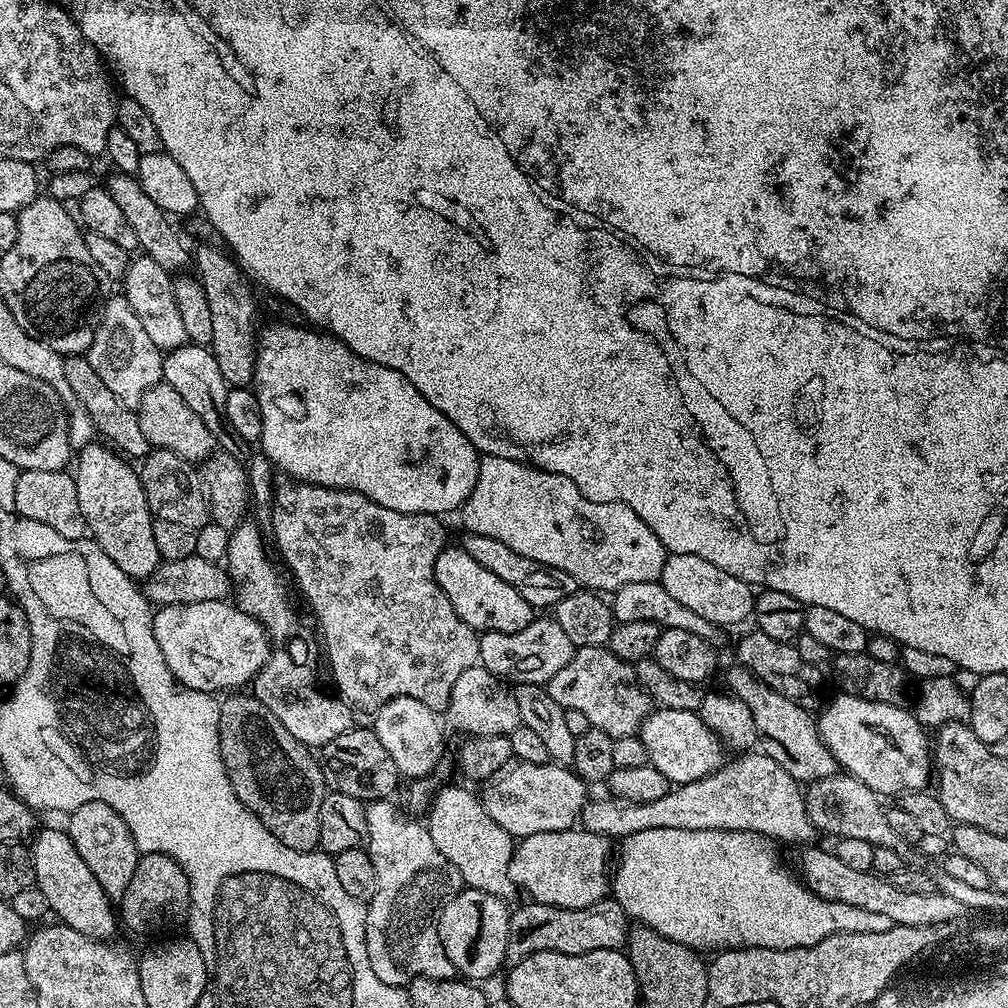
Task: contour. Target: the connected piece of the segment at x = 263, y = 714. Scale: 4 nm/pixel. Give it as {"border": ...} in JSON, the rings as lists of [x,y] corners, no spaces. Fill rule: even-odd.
{"border":[[[228,694],[219,701],[220,705],[220,753],[222,754],[222,762],[226,774],[230,778],[230,782],[234,786],[234,794],[238,794],[238,798],[250,809],[259,820],[265,824],[270,830],[270,834],[274,834],[274,838],[278,838],[278,842],[282,842],[286,846],[290,846],[290,850],[298,850],[299,852],[311,852],[320,848],[320,811],[322,810],[322,802],[326,795],[326,785],[324,783],[324,775],[320,769],[319,759],[306,747],[302,742],[298,742],[298,738],[294,738],[294,734],[290,734],[290,730],[286,730],[286,726],[282,726],[282,722],[278,722],[278,718],[274,718],[274,714],[270,714],[270,710],[266,710],[266,706],[262,706],[262,702],[258,702],[255,696],[251,694]]]}

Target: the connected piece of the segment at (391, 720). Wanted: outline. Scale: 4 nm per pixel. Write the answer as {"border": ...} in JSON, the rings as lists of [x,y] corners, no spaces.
{"border":[[[399,696],[383,704],[374,714],[374,720],[378,742],[382,742],[382,746],[386,746],[390,753],[390,758],[394,758],[394,766],[398,766],[401,777],[409,781],[431,777],[431,772],[439,766],[440,755],[444,752],[445,729],[437,712],[416,698]]]}

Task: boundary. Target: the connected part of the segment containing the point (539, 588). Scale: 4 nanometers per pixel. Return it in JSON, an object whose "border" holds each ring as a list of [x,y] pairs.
{"border":[[[468,532],[465,537],[465,540],[462,541],[464,552],[470,554],[470,558],[474,558],[474,562],[486,566],[486,570],[490,570],[490,574],[498,574],[498,578],[502,578],[502,582],[514,586],[514,590],[518,590],[518,594],[522,594],[522,598],[526,598],[526,602],[534,610],[555,609],[556,604],[562,602],[564,598],[581,591],[582,585],[576,581],[574,574],[566,574],[566,570],[558,570],[558,566],[546,566],[542,562],[534,562],[534,558],[526,558],[522,554],[510,550],[510,546],[498,542],[498,538],[486,538],[482,534],[473,532]]]}

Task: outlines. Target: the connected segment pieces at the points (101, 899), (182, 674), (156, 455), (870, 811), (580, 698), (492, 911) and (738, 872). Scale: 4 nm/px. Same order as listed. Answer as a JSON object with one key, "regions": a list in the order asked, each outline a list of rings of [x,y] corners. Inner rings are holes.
{"regions":[[[[63,827],[43,828],[35,833],[30,851],[36,875],[34,887],[42,890],[42,898],[46,898],[49,913],[59,923],[78,930],[78,934],[86,934],[95,940],[111,941],[115,937],[112,935],[116,932],[116,924],[118,928],[118,912],[113,901],[109,900],[98,878],[94,878],[90,866],[86,866],[86,858],[78,854],[67,831]]],[[[228,600],[165,604],[153,611],[152,625],[154,638],[158,638],[158,650],[162,650],[162,658],[166,658],[166,666],[174,674],[174,678],[179,684],[199,692],[220,694],[225,690],[243,689],[240,687],[243,684],[244,687],[251,685],[252,679],[261,672],[268,660],[270,645],[266,630],[257,620],[250,618],[250,614]]],[[[152,448],[139,464],[138,475],[142,482],[142,490],[155,519],[179,522],[181,526],[193,530],[209,527],[212,511],[208,505],[204,483],[193,461],[178,458],[178,454],[165,448]]],[[[845,772],[813,781],[805,791],[807,813],[815,829],[832,834],[834,838],[859,838],[876,847],[897,848],[901,840],[890,827],[888,813],[878,795],[860,779]]],[[[606,646],[577,648],[570,662],[566,662],[566,666],[562,666],[562,670],[558,670],[558,674],[554,674],[554,678],[548,680],[546,687],[550,698],[554,698],[554,702],[558,702],[558,706],[562,706],[565,712],[579,710],[581,714],[586,714],[592,727],[602,730],[602,734],[610,734],[613,740],[637,735],[644,724],[644,719],[654,711],[652,699],[638,682],[635,667],[615,656]]],[[[465,887],[445,908],[440,910],[438,934],[442,942],[442,950],[446,958],[450,958],[457,973],[469,982],[484,982],[480,980],[490,979],[499,968],[505,967],[506,938],[510,934],[510,908],[504,904],[507,903],[501,897],[486,894],[477,888]]],[[[642,830],[638,834],[623,837],[618,848],[618,859],[610,876],[610,892],[614,899],[624,907],[624,913],[643,927],[653,928],[658,934],[670,938],[688,948],[705,950],[723,950],[725,948],[773,948],[774,950],[790,950],[791,948],[809,948],[822,942],[827,936],[839,932],[881,932],[893,926],[890,918],[874,914],[873,911],[859,909],[858,906],[846,905],[840,901],[828,901],[814,893],[798,879],[797,873],[787,868],[776,853],[777,845],[765,836],[756,832],[723,832],[722,830]]]]}

